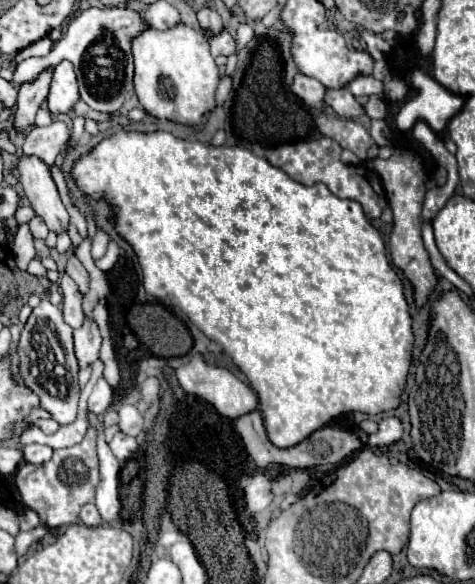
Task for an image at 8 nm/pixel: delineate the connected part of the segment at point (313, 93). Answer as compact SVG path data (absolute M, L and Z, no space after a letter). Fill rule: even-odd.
M298 73L298 75L294 77L294 83L292 83L290 89L292 89L292 93L294 93L296 97L300 97L308 107L318 107L318 109L324 109L324 107L326 107L324 101L322 101L322 99L324 99L324 93L326 93L326 87L324 87L320 81Z

